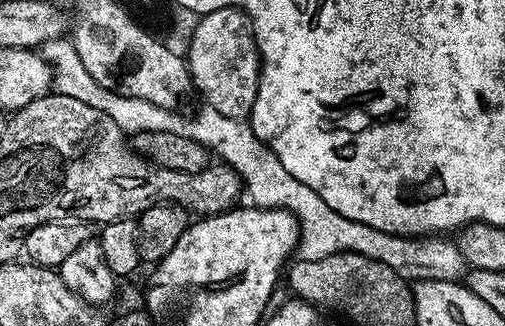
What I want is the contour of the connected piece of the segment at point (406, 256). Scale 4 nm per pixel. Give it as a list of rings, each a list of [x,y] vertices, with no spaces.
[[[57,37],[44,42],[40,47],[40,52],[52,70],[53,92],[72,95],[72,99],[80,99],[80,103],[88,103],[88,107],[96,107],[96,111],[104,111],[104,115],[109,115],[112,123],[116,123],[116,127],[120,127],[127,135],[147,133],[148,131],[172,131],[172,135],[188,135],[188,139],[196,139],[196,143],[209,149],[219,162],[229,165],[231,169],[238,172],[238,176],[244,182],[245,192],[247,194],[250,192],[249,204],[253,208],[288,211],[298,221],[296,253],[301,260],[324,259],[328,255],[336,255],[337,253],[359,253],[368,259],[376,259],[376,263],[384,263],[384,267],[392,267],[392,271],[396,271],[396,275],[405,277],[410,283],[415,281],[461,282],[465,278],[468,266],[464,255],[453,240],[442,235],[403,235],[388,231],[376,231],[376,227],[368,227],[356,219],[344,219],[344,215],[340,215],[338,209],[328,207],[328,203],[324,203],[324,199],[320,199],[320,195],[316,195],[316,191],[312,191],[312,187],[308,187],[308,183],[300,183],[300,179],[288,175],[284,163],[280,163],[280,159],[276,159],[274,152],[254,134],[252,127],[245,120],[220,115],[220,111],[209,107],[202,107],[202,110],[195,117],[185,117],[185,112],[156,107],[156,103],[148,103],[144,99],[132,99],[124,96],[123,93],[116,93],[108,87],[100,87],[100,83],[96,83],[96,79],[92,79],[92,75],[88,75],[83,61],[80,60],[80,55],[76,55],[73,40],[66,37]]]

